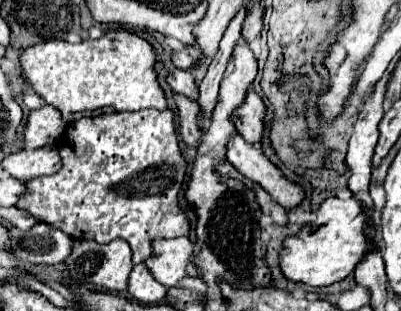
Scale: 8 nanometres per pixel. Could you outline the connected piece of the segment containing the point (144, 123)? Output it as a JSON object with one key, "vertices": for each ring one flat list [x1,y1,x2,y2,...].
{"vertices":[[142,109,132,113,82,117,66,127,60,141,60,173,52,177,38,177,32,183,28,181,28,191,16,203,16,207,30,211,36,219,42,219,56,229,62,229,72,239,110,243,116,237,122,237,132,247,132,261,144,263,148,257,152,257,152,241,156,237,174,239,190,233,190,219,180,207,180,185,188,163,182,157,176,139,176,121,172,111]]}

